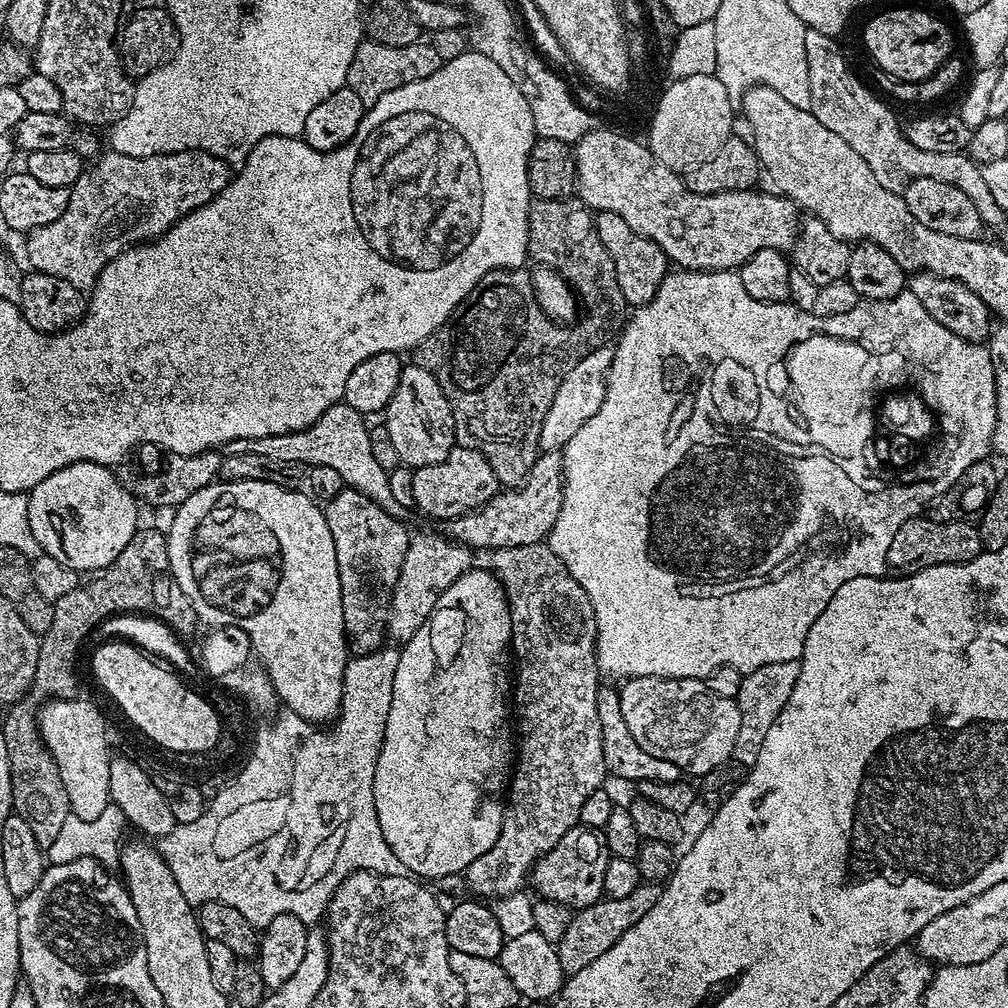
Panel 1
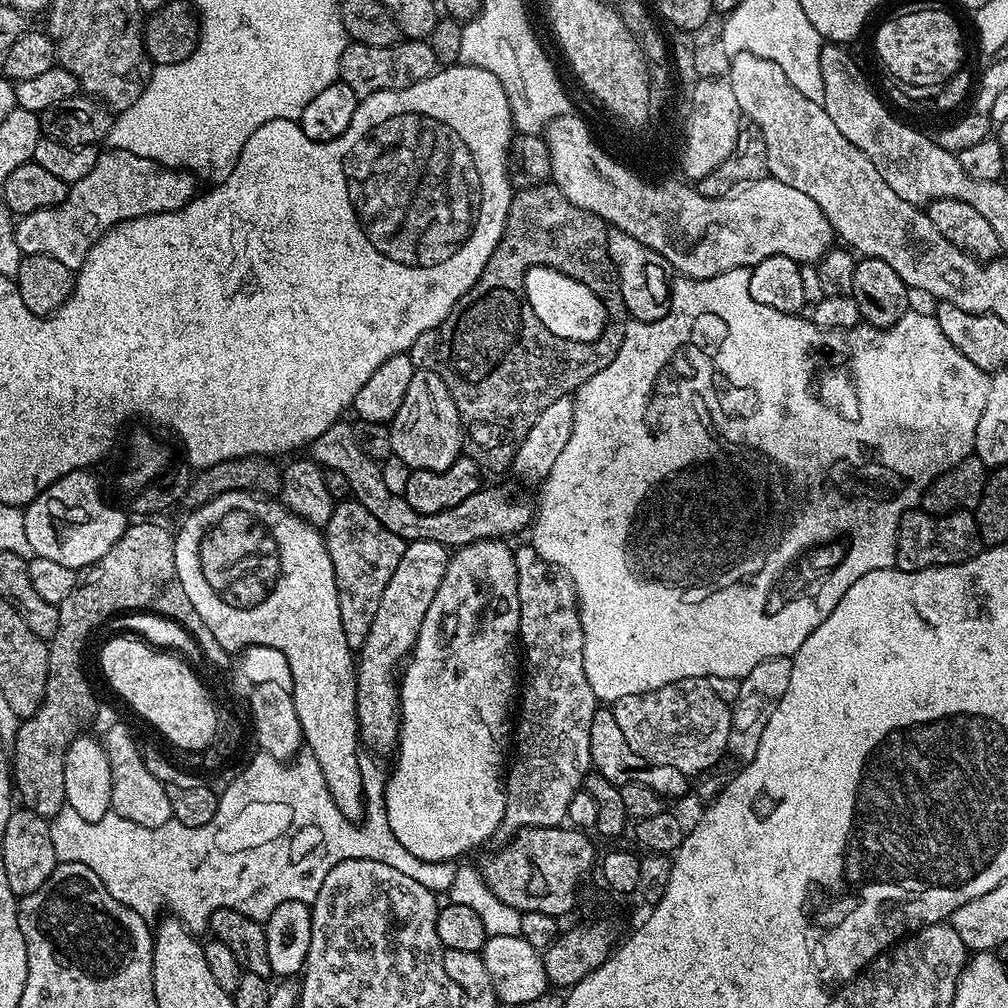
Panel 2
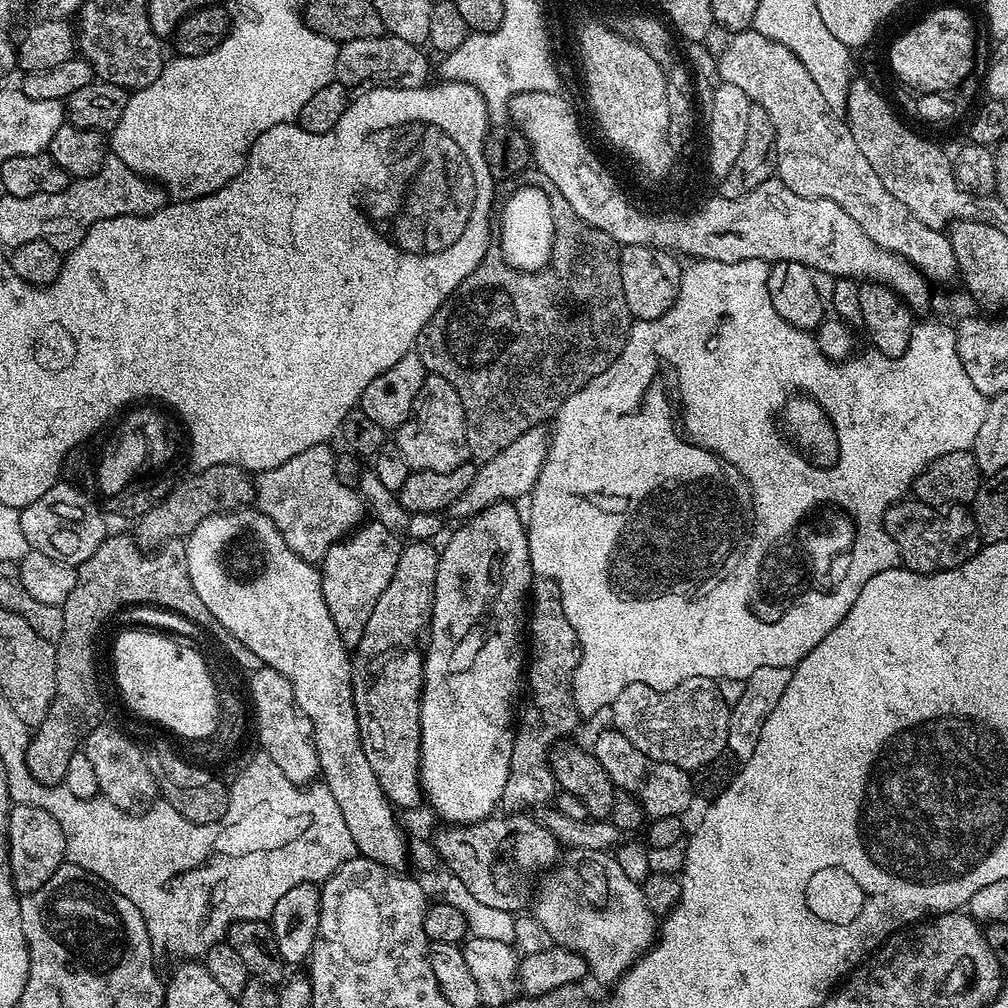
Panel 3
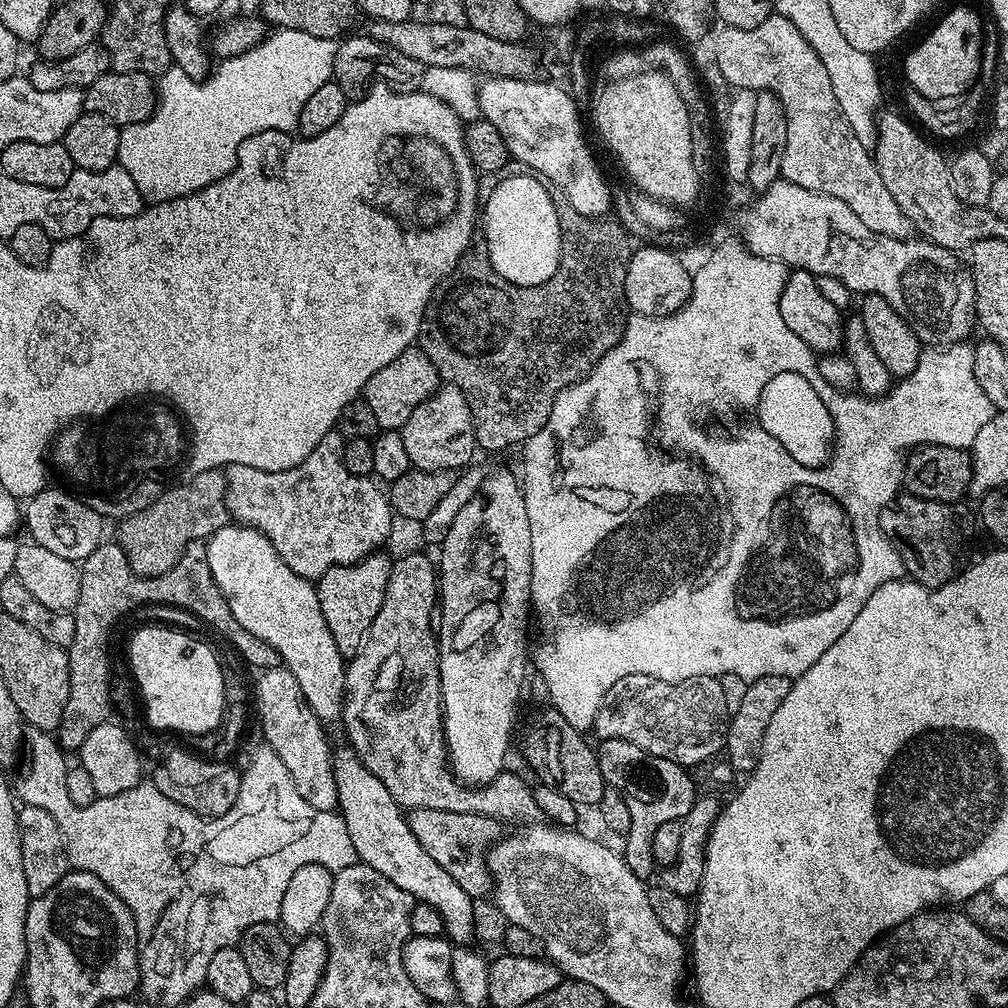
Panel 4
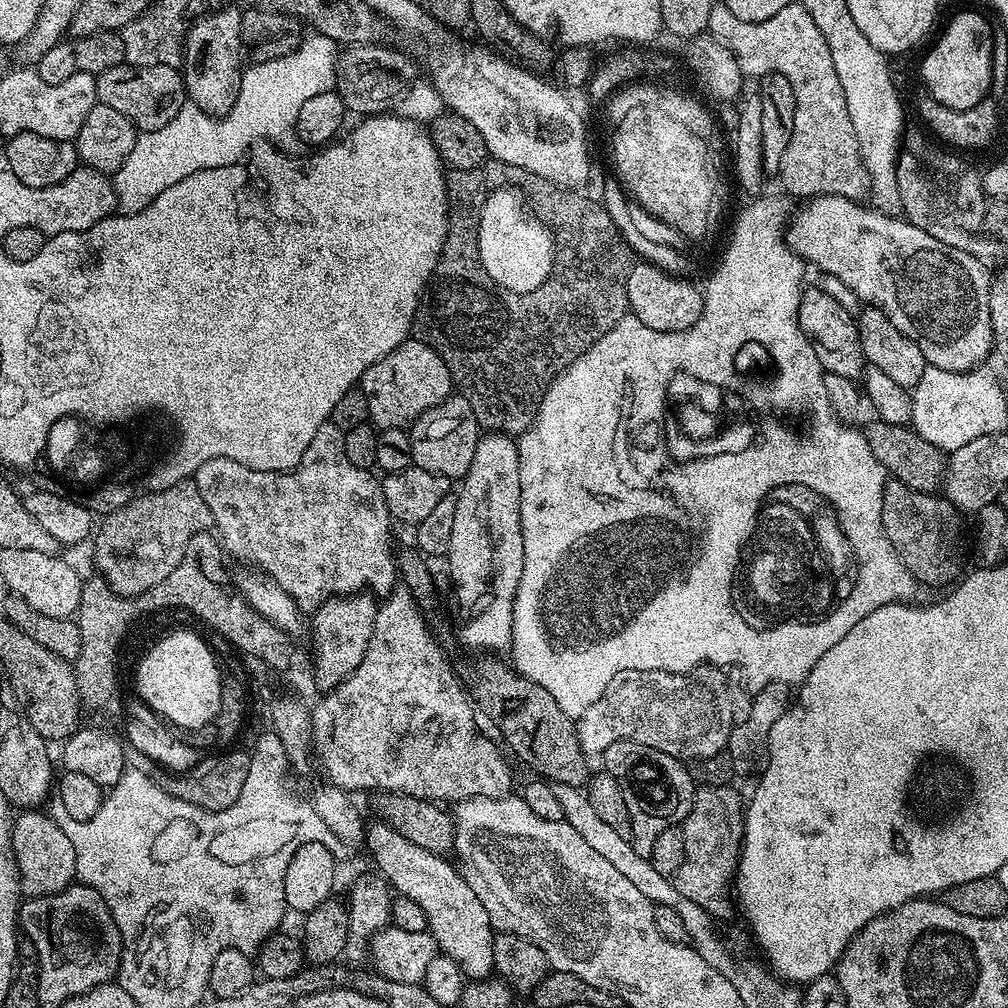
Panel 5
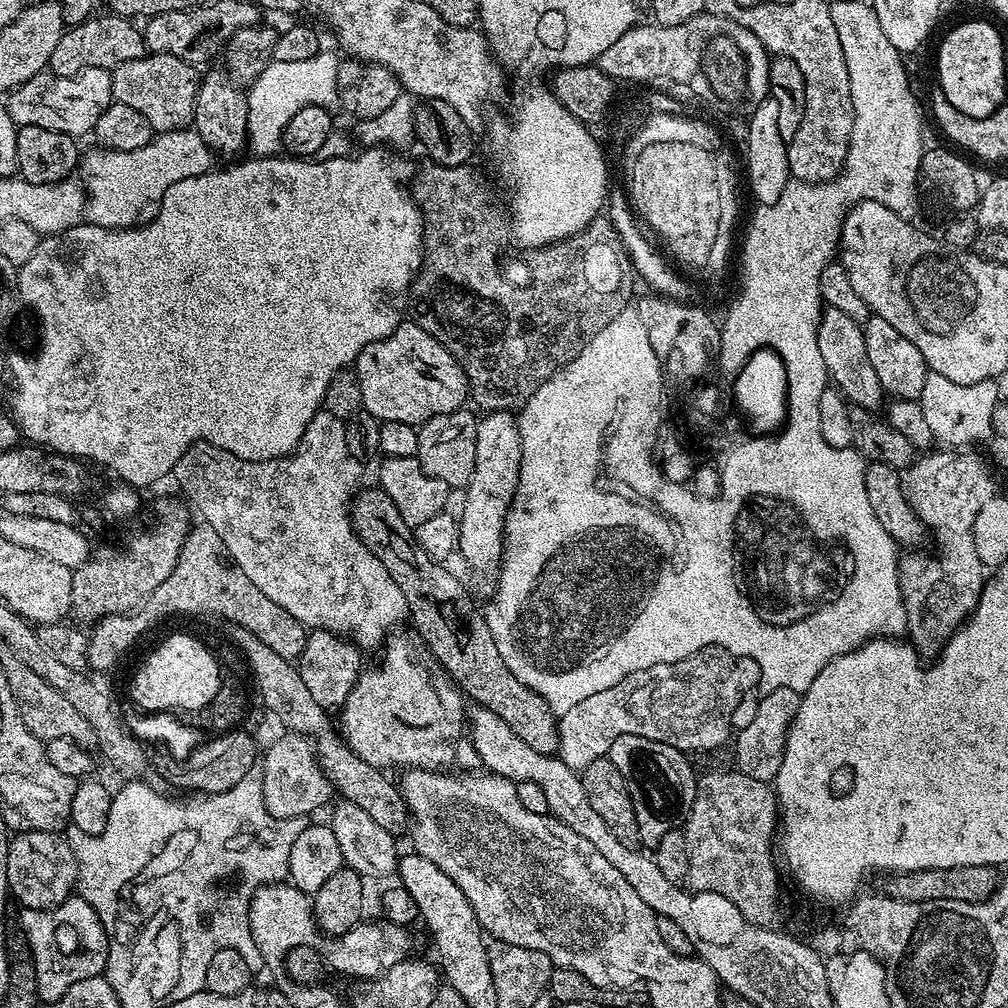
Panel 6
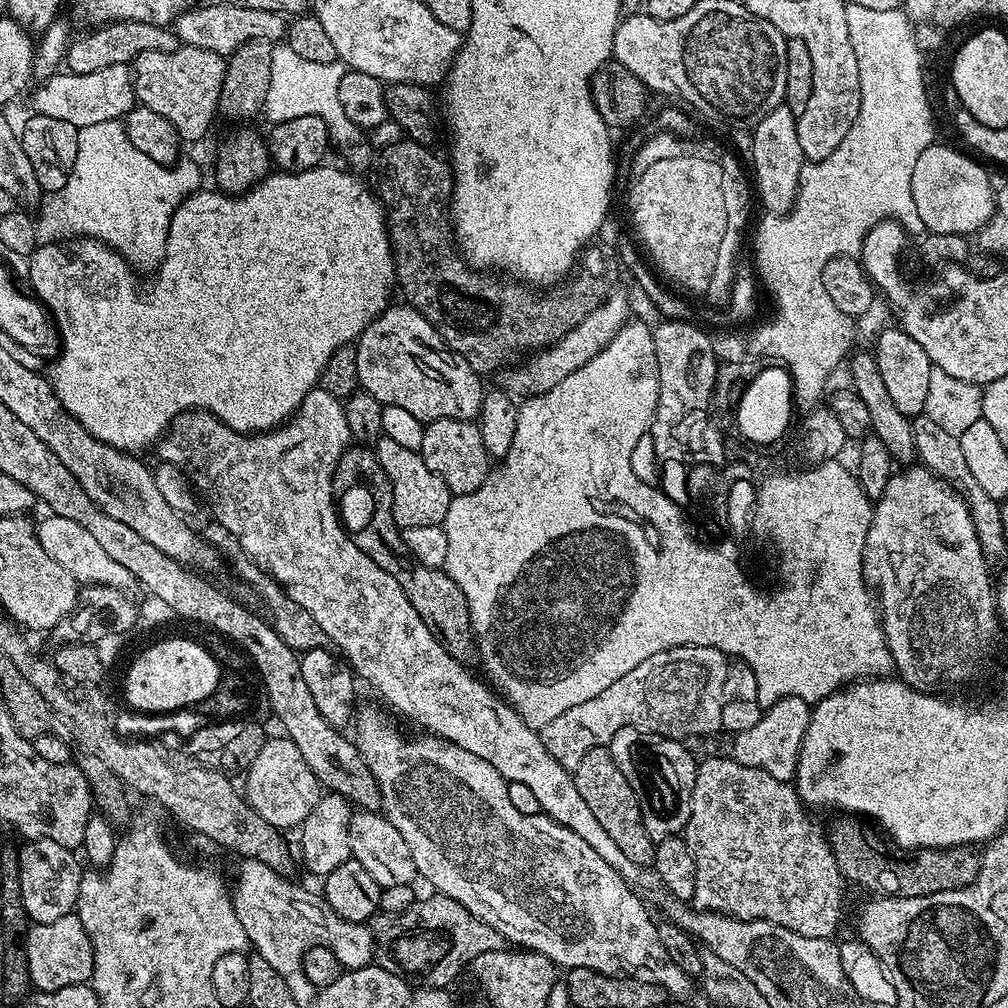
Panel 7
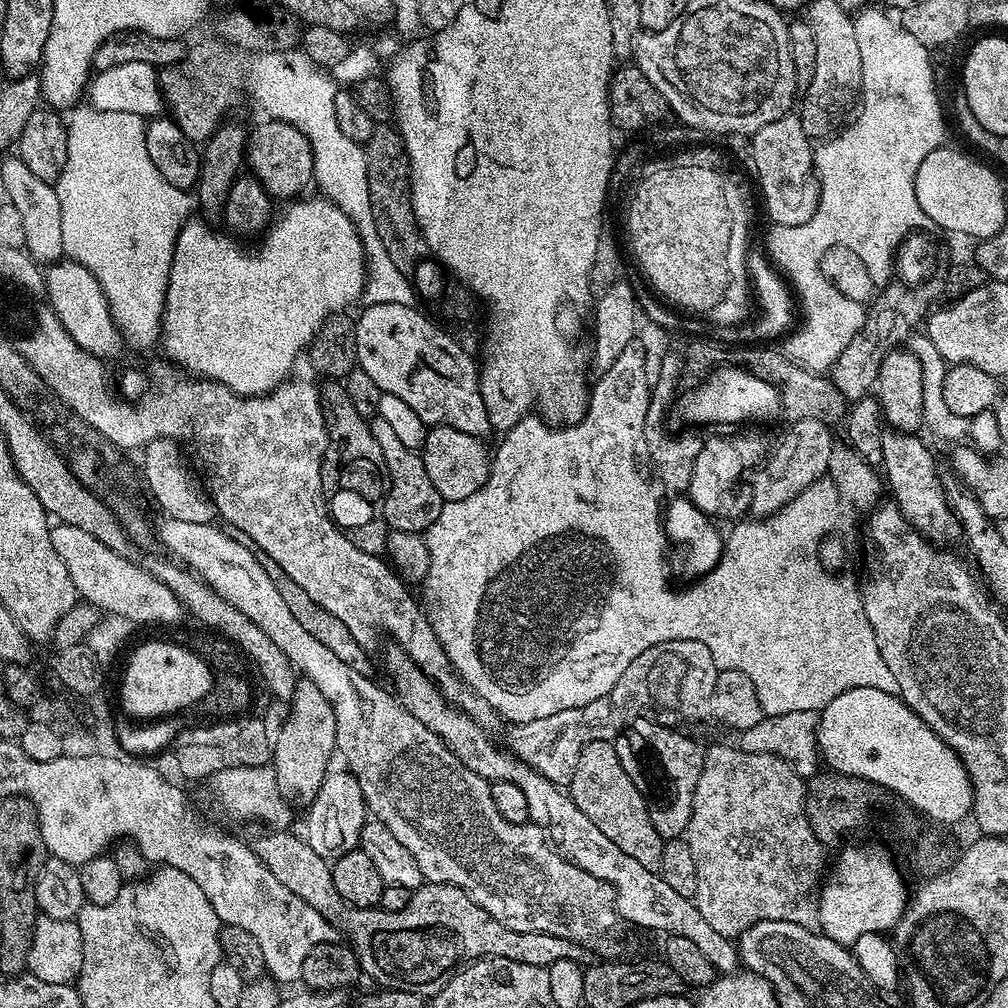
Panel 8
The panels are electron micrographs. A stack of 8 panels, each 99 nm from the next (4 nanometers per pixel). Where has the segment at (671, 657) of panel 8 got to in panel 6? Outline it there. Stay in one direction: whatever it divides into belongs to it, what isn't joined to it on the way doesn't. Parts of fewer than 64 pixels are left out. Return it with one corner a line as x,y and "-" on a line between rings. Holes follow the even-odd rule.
716,650
711,654
689,654
673,664
646,666
646,670
624,676
614,682
614,686
601,690
591,698
585,698
583,702
578,702
578,706
566,710
566,714
558,717
556,733
560,760
576,773
583,773
590,762
607,757
614,738
622,738
622,734
638,734
654,742
666,742
666,746
674,746
685,754
708,752
711,748
722,747
727,740
729,743
733,735
732,711
741,695
740,680
736,677
736,668
732,663
732,653

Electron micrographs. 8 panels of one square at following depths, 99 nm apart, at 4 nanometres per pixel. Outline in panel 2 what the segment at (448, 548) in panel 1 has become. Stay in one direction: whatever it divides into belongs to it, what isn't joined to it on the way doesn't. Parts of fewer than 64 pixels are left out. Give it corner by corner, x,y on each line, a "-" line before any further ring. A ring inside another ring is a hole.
410,540
404,545
402,562
390,577
386,590
382,590
382,602
378,602
378,614
366,642
358,650
356,666
356,720
360,723
359,739
363,747
372,752
395,753
400,738
400,690
396,663
403,661
416,647
418,630
422,630
422,618
442,586
450,552
438,542

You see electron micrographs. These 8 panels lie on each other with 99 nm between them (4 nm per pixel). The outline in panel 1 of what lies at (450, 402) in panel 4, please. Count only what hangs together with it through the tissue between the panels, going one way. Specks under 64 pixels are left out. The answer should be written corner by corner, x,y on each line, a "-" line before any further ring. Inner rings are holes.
409,363
401,367
398,378
398,390
390,398
388,407
382,413
382,422
390,430
390,442
398,450
401,465
413,470
422,466
434,466
450,454
456,443
456,418
452,404
446,398
442,386
425,368

